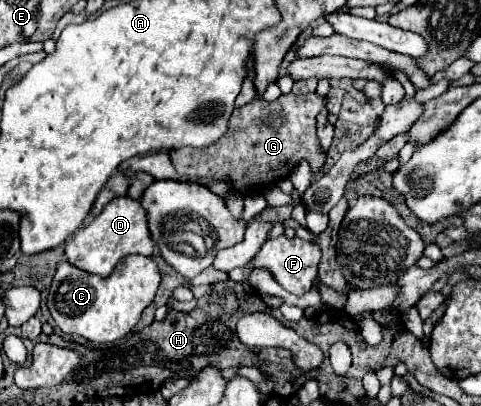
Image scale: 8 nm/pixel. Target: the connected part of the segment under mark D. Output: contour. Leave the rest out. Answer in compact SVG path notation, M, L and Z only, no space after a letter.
M124 195L112 199L100 215L92 217L84 229L76 231L74 239L66 245L64 257L82 271L108 277L122 257L132 253L152 255L154 247L156 243L148 231L148 215L144 215L144 207L136 199Z

